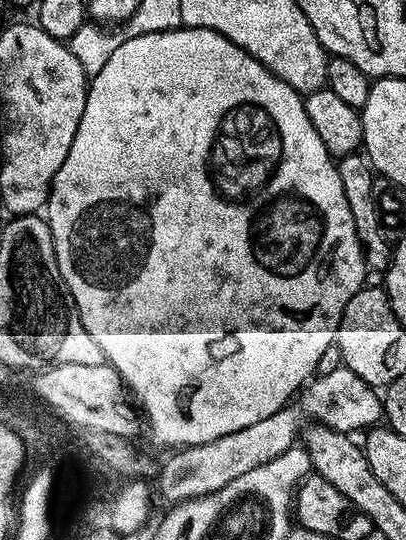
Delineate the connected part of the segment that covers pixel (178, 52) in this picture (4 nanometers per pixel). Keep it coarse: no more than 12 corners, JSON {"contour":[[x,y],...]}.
{"contour":[[128,36],[43,208],[161,447],[279,413],[367,268],[301,92]]}

